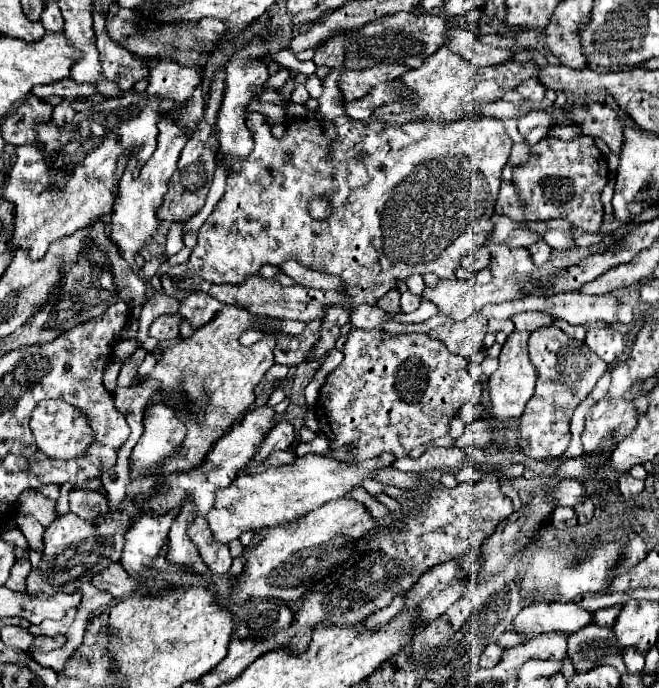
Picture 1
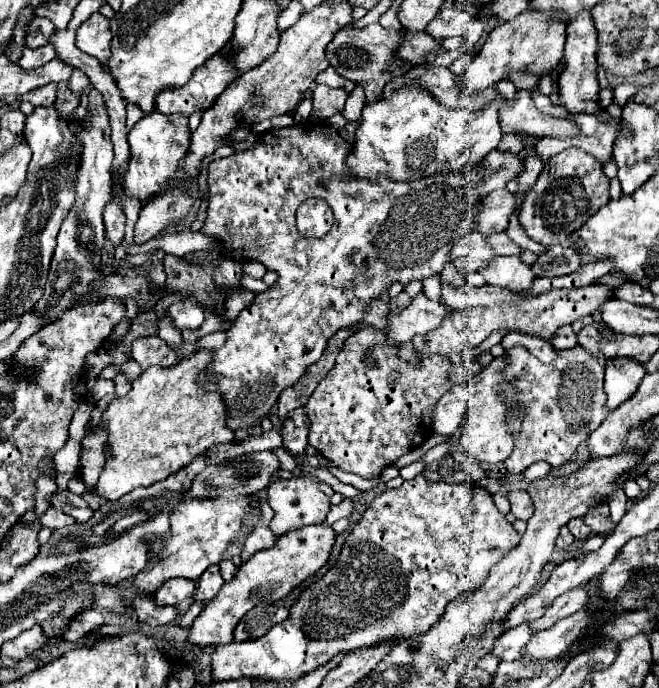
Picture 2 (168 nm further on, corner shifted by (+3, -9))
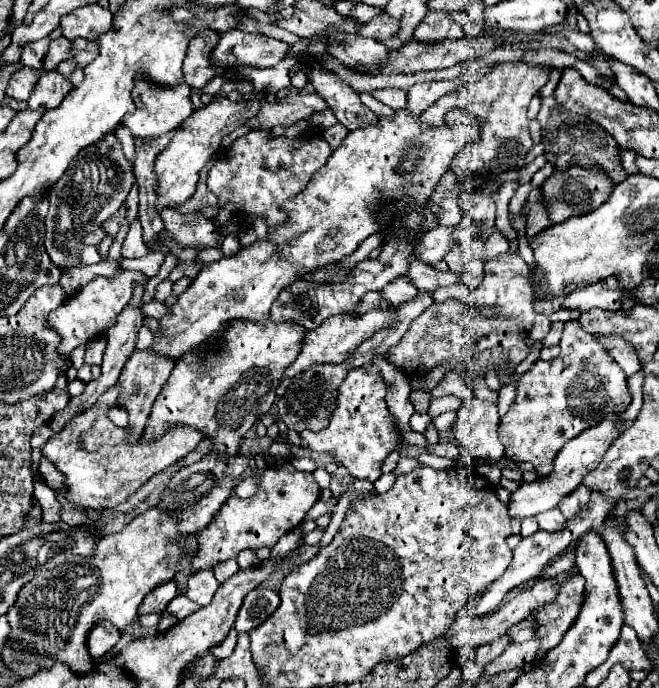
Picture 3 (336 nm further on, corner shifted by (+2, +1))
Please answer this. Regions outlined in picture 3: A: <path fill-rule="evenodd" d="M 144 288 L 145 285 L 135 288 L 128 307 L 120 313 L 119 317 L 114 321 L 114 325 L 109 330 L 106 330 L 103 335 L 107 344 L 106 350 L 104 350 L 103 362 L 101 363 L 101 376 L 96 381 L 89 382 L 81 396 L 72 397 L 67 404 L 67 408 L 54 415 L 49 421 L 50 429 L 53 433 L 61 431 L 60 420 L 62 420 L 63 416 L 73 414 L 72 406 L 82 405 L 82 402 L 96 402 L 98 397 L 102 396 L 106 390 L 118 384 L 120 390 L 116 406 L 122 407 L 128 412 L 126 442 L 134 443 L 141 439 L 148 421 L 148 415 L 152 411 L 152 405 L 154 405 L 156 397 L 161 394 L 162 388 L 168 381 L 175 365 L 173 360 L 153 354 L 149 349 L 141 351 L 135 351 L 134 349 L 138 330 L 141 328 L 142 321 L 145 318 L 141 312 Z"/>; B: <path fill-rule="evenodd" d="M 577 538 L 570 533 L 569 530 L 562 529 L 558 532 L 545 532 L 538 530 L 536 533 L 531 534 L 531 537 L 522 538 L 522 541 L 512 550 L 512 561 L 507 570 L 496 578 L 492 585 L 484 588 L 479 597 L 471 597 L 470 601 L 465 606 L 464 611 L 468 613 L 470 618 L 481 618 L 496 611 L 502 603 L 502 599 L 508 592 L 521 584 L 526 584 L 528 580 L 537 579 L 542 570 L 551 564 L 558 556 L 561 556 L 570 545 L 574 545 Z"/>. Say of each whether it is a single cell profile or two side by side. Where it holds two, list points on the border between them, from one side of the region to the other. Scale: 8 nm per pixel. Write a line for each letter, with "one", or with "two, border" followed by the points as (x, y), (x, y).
A: two, border (135, 351), (124, 363), (116, 380), (117, 383)
B: one

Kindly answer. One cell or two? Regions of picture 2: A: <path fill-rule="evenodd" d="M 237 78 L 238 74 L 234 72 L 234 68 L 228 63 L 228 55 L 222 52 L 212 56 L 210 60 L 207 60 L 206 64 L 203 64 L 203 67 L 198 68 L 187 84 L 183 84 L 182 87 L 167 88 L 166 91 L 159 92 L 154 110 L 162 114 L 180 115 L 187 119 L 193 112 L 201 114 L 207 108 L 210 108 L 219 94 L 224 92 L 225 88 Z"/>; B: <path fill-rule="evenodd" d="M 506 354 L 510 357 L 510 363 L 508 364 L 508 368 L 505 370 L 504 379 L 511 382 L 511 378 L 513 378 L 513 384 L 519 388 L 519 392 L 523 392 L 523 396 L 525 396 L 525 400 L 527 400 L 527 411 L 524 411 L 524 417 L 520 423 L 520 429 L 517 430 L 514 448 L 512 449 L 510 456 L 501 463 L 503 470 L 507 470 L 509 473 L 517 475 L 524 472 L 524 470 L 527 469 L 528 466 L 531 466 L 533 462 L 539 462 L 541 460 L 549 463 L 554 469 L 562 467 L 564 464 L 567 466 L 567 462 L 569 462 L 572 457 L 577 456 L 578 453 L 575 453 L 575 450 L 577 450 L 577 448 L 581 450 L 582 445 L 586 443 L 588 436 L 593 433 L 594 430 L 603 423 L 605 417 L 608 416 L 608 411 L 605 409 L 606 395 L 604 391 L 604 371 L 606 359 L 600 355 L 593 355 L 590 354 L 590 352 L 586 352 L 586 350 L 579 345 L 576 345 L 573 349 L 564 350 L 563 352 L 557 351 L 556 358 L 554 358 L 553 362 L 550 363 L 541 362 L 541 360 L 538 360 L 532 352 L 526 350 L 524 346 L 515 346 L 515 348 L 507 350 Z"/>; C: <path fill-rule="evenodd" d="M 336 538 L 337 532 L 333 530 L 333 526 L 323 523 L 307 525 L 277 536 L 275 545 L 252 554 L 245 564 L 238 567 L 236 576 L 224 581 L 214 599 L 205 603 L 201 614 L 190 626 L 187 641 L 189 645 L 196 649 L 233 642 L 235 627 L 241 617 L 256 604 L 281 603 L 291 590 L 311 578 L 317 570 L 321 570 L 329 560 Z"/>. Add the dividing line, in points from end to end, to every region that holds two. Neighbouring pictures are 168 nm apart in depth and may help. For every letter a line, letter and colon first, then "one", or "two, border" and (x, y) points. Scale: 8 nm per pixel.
A: one
B: one
C: one

